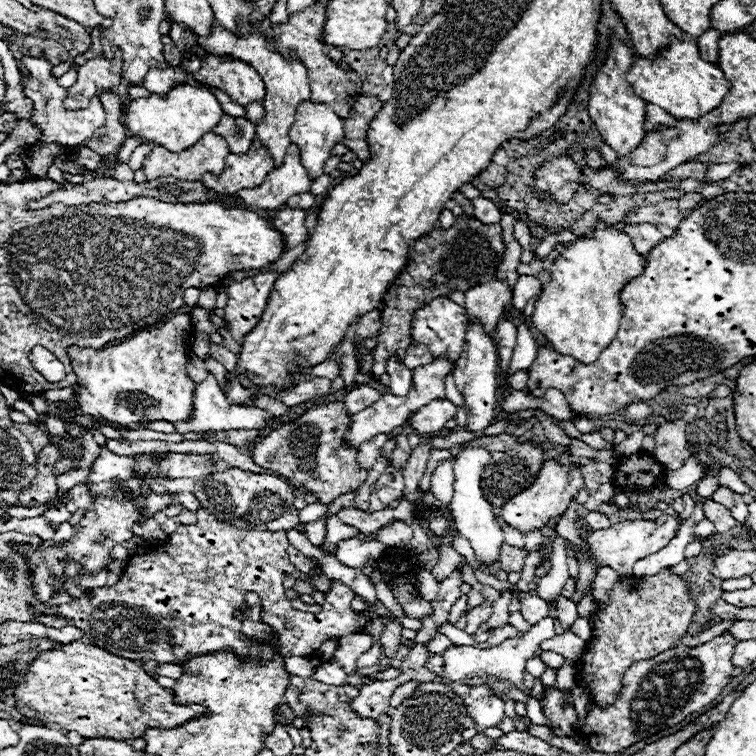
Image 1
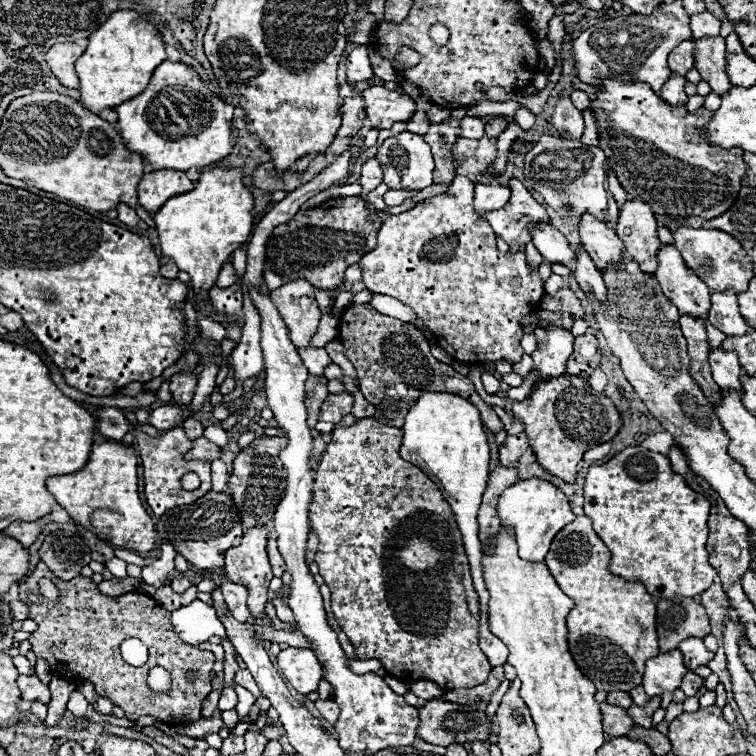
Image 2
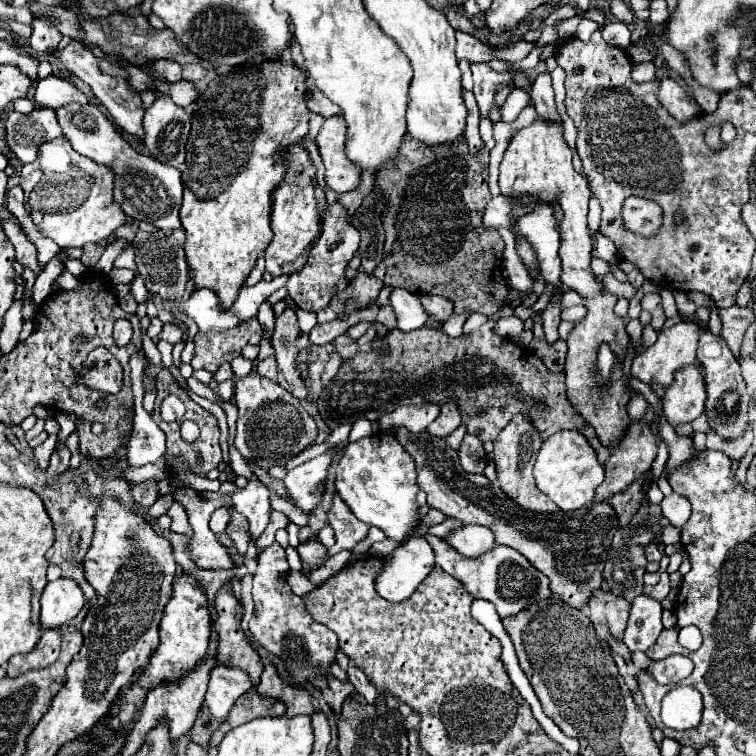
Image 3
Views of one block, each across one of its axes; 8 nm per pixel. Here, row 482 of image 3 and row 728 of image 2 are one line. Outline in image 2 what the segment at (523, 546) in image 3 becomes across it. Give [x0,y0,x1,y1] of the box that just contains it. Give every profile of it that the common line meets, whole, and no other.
[418,698,496,746]

